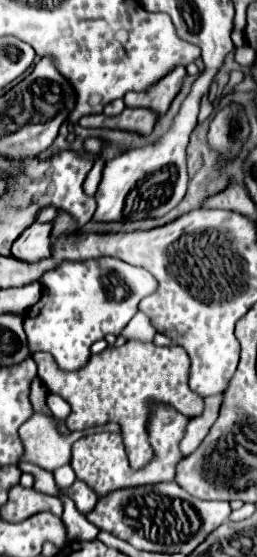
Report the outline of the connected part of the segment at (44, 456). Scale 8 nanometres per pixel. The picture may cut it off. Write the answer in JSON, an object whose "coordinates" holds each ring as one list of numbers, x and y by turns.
{"coordinates":[[34,412,32,418,20,426,20,440,24,442,24,458,20,462,32,462,48,472,60,468,62,464,68,464,70,462,70,448,72,444,82,438,82,436,100,432,120,432,120,426,118,424,106,424,106,426,100,426,100,428,90,428,84,431,73,431,70,436,62,436,58,430,56,430,56,424,50,416,44,416,44,414,38,414]]}

